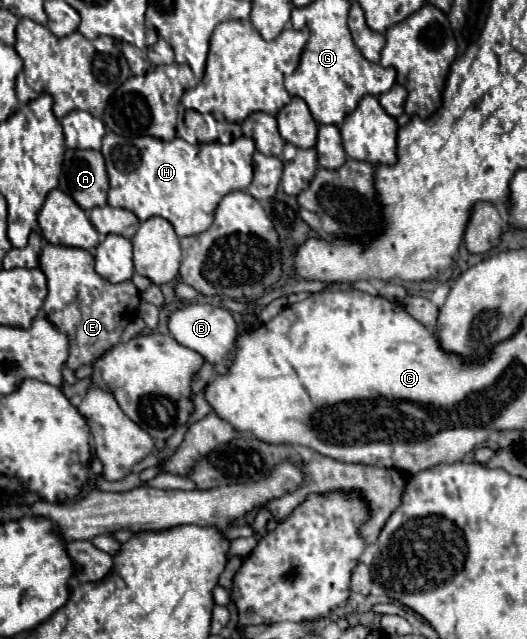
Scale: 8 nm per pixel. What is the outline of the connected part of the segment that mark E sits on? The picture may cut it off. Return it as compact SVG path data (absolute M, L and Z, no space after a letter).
M46 244L40 252L40 270L48 280L48 296L42 310L46 318L68 336L70 342L66 368L76 370L78 366L92 364L108 348L120 342L122 332L130 322L130 312L134 318L134 312L140 306L140 292L130 280L122 284L110 284L96 274L94 256L88 250L52 244Z

